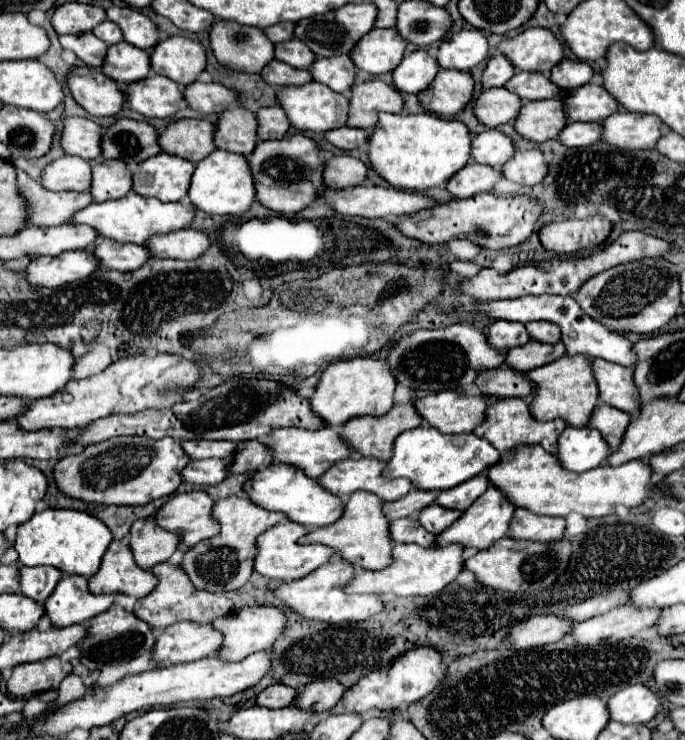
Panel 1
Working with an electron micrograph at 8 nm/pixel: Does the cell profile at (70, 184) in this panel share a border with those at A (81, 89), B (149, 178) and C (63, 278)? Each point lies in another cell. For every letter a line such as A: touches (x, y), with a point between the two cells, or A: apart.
A: apart
B: apart
C: apart

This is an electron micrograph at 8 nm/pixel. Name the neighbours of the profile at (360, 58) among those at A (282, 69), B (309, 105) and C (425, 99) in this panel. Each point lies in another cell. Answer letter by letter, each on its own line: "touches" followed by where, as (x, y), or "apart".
A: apart
B: apart
C: apart

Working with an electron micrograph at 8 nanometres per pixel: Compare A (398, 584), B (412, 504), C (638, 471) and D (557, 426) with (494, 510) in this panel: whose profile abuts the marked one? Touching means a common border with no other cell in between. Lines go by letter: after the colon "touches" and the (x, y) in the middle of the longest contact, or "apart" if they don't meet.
A: touches (452, 542)
B: apart
C: touches (503, 495)
D: apart

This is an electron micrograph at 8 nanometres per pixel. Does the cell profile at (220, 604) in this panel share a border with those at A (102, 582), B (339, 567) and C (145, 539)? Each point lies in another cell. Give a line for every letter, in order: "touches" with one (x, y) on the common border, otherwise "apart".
A: touches (155, 584)
B: apart
C: touches (158, 563)

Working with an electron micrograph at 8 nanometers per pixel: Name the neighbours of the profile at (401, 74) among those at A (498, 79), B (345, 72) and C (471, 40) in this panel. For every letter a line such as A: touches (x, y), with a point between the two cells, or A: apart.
A: apart
B: apart
C: touches (437, 62)

